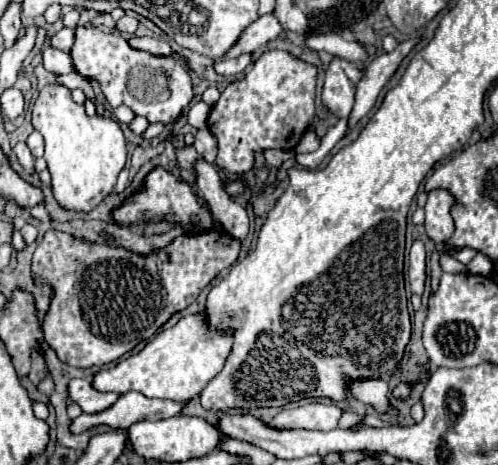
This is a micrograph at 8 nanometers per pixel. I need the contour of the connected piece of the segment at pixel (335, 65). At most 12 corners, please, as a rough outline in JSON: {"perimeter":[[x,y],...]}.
{"perimeter":[[345,59],[327,67],[321,101],[339,119],[353,109],[361,69]]}

